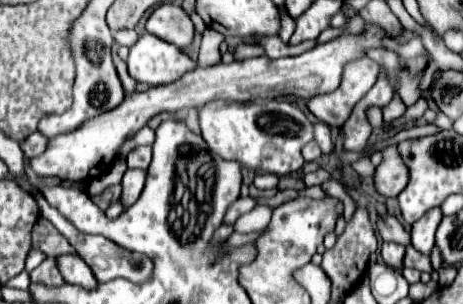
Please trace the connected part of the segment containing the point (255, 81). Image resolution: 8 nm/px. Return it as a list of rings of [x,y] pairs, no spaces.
[[[365,23],[365,31],[361,35],[343,33],[327,43],[315,45],[311,51],[299,57],[269,59],[267,55],[261,55],[261,57],[253,57],[245,61],[233,61],[229,65],[217,63],[213,67],[197,67],[185,73],[181,79],[177,79],[171,85],[151,87],[145,93],[127,93],[123,103],[117,109],[111,109],[111,113],[101,113],[101,117],[93,117],[85,121],[85,125],[79,125],[79,129],[73,129],[49,139],[45,151],[29,159],[29,167],[41,177],[59,177],[59,179],[69,179],[69,181],[97,179],[113,165],[113,159],[117,157],[121,143],[131,139],[151,117],[163,111],[181,111],[189,107],[199,109],[205,103],[215,101],[215,99],[253,101],[257,97],[275,99],[279,95],[295,95],[307,101],[315,95],[335,91],[341,83],[343,67],[349,61],[361,59],[361,55],[365,55],[367,49],[381,49],[385,39],[393,39],[395,43],[405,45],[415,37],[421,37],[421,35],[409,29],[403,29],[399,35],[389,35],[383,27]]]

